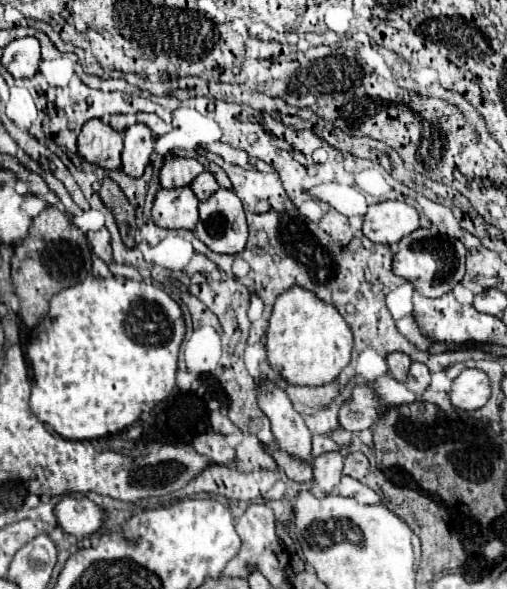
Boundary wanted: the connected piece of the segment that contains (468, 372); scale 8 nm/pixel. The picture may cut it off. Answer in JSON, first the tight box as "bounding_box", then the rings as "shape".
{"bounding_box":[449,369,491,411],"shape":[[[463,369],[457,379],[453,379],[449,399],[453,407],[465,409],[465,411],[475,411],[481,409],[491,395],[489,379],[483,371],[479,369]]]}

